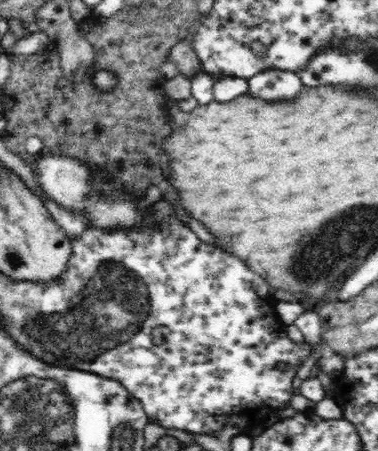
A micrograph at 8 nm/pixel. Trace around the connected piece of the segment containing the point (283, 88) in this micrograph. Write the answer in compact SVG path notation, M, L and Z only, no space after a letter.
M275 68L259 72L246 81L247 92L263 96L263 100L287 100L287 96L295 96L295 92L301 88L301 78L295 72Z

